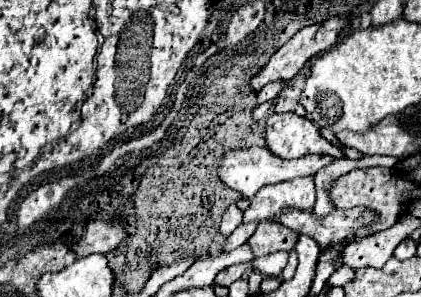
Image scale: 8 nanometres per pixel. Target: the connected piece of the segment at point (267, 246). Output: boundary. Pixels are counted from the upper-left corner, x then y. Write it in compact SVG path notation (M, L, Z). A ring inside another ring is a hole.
M264 220L256 228L256 232L250 236L248 244L254 250L254 256L260 258L260 256L268 256L278 250L290 252L296 246L296 240L298 240L298 234L294 230L288 230L280 222Z

